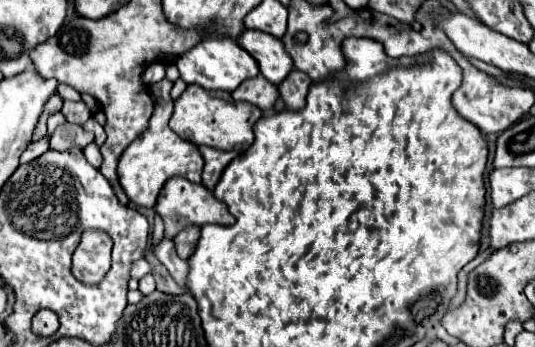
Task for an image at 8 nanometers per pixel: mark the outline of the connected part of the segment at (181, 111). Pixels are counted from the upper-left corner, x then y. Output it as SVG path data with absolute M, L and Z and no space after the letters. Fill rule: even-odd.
M189 84L175 100L175 110L169 126L175 134L195 146L211 146L219 150L247 150L253 144L253 126L263 116L259 108L249 102L235 102L229 92L205 90L199 84Z

